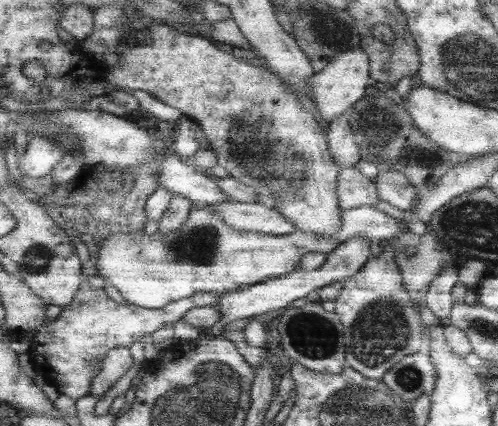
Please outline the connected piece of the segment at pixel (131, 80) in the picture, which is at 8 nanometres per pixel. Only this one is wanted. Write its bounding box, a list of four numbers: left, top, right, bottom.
[106,22,343,237]

